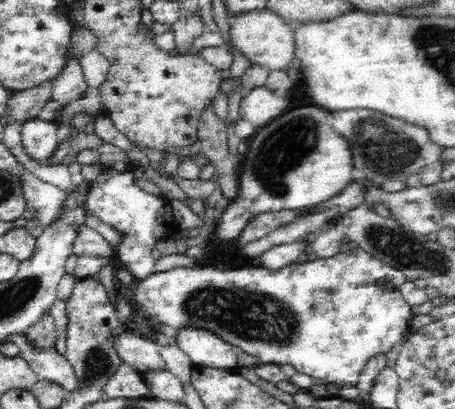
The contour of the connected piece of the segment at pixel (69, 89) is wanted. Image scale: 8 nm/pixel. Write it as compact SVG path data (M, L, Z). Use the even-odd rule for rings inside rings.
M72 57L65 64L63 72L54 80L49 92L49 100L64 107L81 98L85 91L85 75L80 59Z

